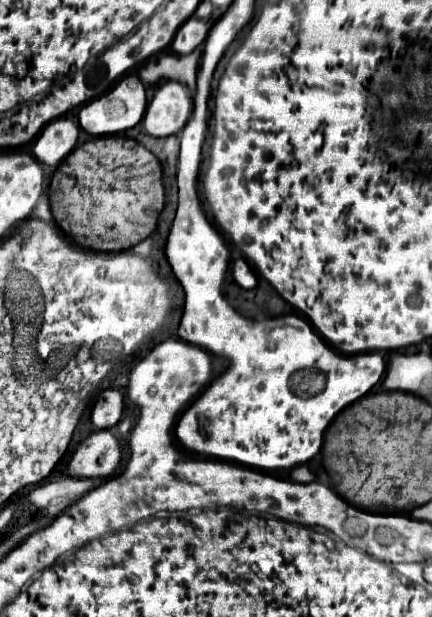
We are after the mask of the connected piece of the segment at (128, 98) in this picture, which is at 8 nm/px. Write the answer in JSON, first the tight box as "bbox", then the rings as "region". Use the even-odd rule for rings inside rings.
{"bbox":[80,74,146,136],"region":[[[136,74],[124,76],[114,90],[110,90],[108,94],[104,94],[102,98],[96,98],[92,102],[88,102],[82,110],[80,110],[80,126],[92,134],[92,136],[106,136],[106,134],[118,134],[124,130],[134,128],[146,110],[146,90],[144,84],[140,82],[140,78]]]}

